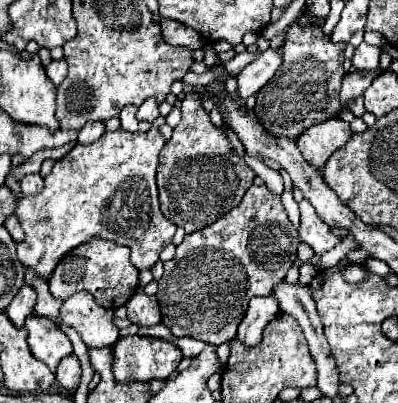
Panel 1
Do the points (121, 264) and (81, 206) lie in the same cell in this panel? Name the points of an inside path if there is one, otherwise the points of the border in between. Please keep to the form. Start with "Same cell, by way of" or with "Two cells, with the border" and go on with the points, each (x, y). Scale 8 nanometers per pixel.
Two cells, with the border (56, 266), (71, 249), (86, 243), (90, 238), (102, 237), (103, 239), (114, 241), (117, 245), (129, 247), (133, 265), (140, 271)

